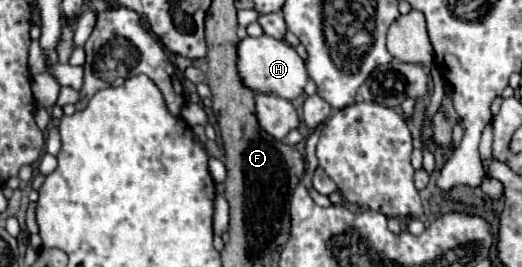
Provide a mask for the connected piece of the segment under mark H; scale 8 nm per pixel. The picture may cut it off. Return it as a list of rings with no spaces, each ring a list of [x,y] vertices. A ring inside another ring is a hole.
[[[267,34],[257,38],[243,38],[237,44],[237,70],[247,88],[261,94],[275,94],[285,100],[293,100],[303,94],[307,84],[307,72],[301,56],[285,40],[275,40]]]

